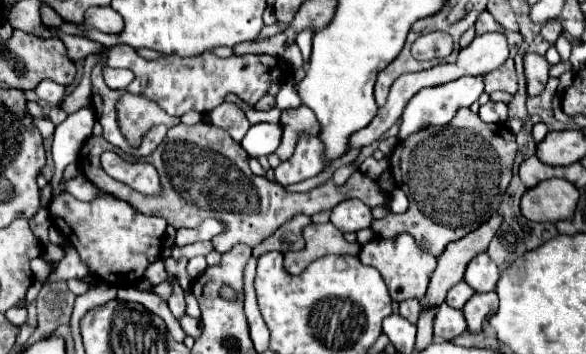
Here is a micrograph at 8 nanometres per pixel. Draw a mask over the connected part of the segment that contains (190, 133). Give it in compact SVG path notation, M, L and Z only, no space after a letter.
M179 123L177 127L171 127L163 143L153 151L149 161L157 167L163 185L165 195L163 197L145 197L127 185L111 179L101 163L99 157L105 151L115 151L111 143L107 143L103 137L91 135L85 145L81 147L77 165L81 173L95 183L101 191L115 195L117 199L127 201L143 215L157 215L167 219L169 225L175 229L181 227L197 227L203 219L215 217L225 225L225 231L219 233L213 239L213 247L219 253L227 253L237 243L245 243L249 247L255 247L263 239L275 233L277 227L281 227L285 221L289 221L297 213L315 215L319 211L332 210L339 204L343 197L347 199L361 199L369 207L387 205L387 195L379 187L379 183L361 171L353 173L345 185L335 185L331 179L307 193L287 193L279 183L271 183L265 177L257 177L249 169L249 155L243 151L241 145L237 145L227 131L217 129L209 123L197 123L193 127L187 127Z

